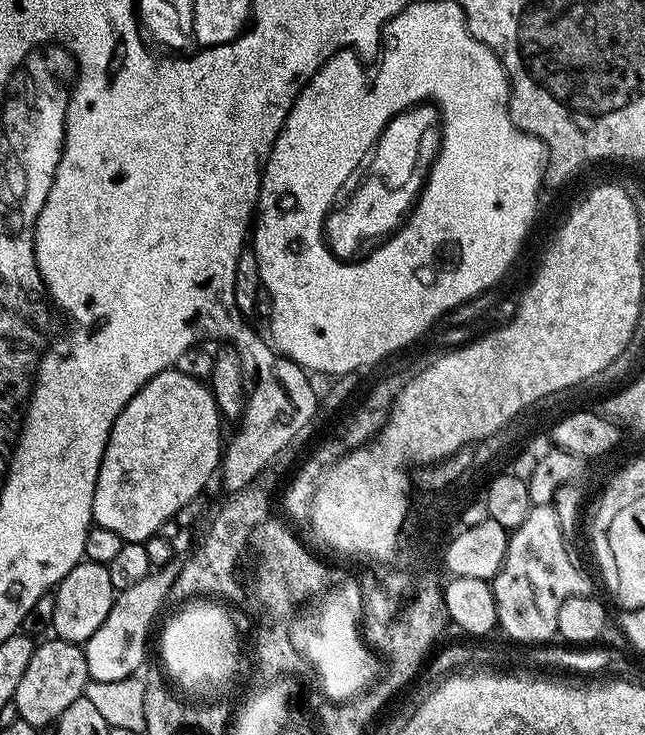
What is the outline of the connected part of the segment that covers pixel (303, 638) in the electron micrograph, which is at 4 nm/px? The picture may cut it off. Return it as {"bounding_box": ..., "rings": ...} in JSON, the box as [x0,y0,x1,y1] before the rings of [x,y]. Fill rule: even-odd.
{"bounding_box":[290,578,377,701],"rings":[[[351,578],[345,584],[333,583],[324,593],[317,604],[310,605],[300,617],[297,615],[291,621],[290,643],[297,657],[305,656],[309,666],[316,671],[327,699],[347,701],[363,693],[377,675],[372,665],[373,653],[361,636],[360,588]]]}

